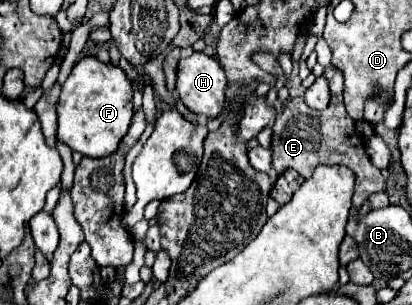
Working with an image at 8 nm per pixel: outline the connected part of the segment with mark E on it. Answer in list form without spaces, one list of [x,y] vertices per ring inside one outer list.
[[[328,66],[324,70],[326,80],[330,82],[330,104],[326,110],[310,110],[302,98],[288,100],[284,110],[276,116],[276,122],[272,126],[272,168],[276,174],[282,174],[284,170],[292,168],[304,178],[310,178],[314,168],[318,164],[344,164],[356,174],[356,190],[354,190],[354,208],[358,210],[372,192],[386,190],[384,178],[380,170],[370,162],[364,142],[358,138],[354,120],[346,114],[344,102],[342,102],[342,72]]]

